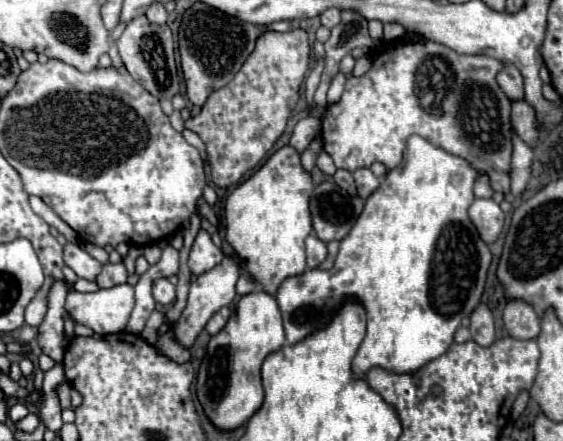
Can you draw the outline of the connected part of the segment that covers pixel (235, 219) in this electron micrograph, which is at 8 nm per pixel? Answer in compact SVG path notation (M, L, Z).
M284 145L226 199L226 239L236 255L246 261L244 271L272 295L286 277L306 271L304 239L312 233L312 191L314 183L300 163L300 153L294 147Z

